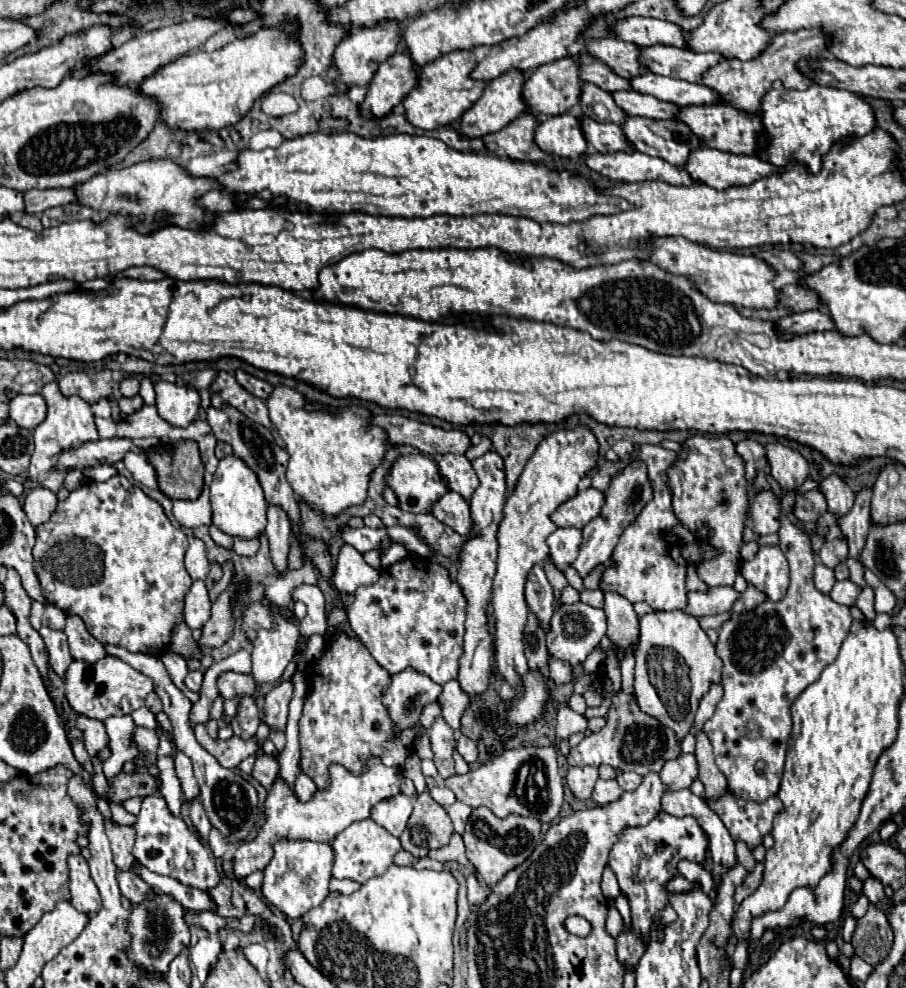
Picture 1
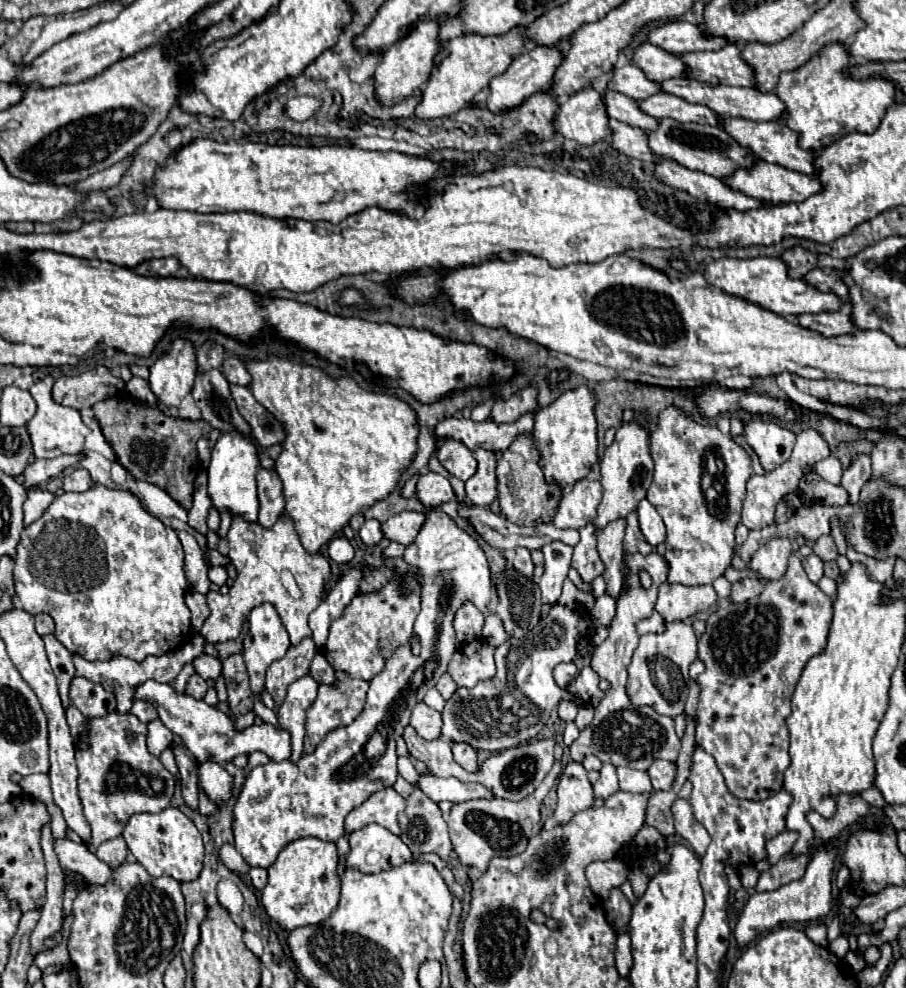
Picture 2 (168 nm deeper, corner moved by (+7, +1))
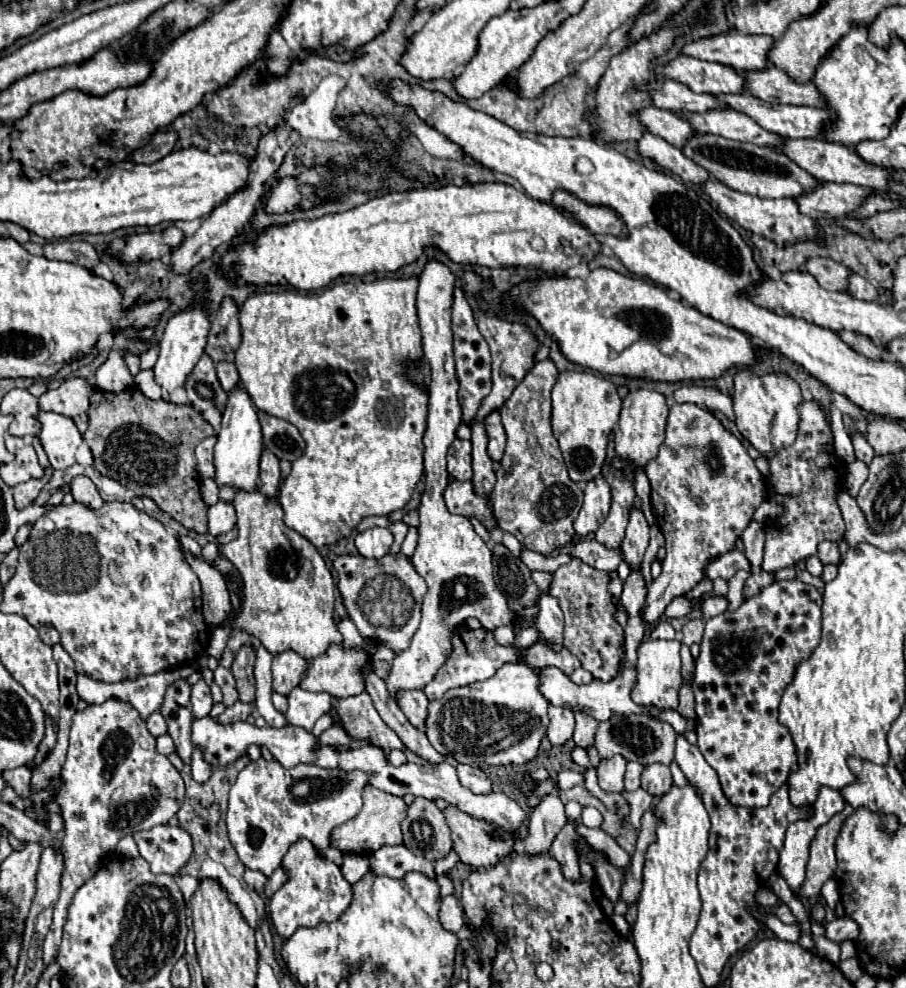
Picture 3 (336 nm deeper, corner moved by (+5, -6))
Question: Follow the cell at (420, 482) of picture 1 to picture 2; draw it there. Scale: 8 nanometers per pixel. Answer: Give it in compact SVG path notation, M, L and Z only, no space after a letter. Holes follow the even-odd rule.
M421 472L417 480L417 498L421 500L423 506L435 508L445 502L455 500L451 482L447 476L437 474L437 472Z

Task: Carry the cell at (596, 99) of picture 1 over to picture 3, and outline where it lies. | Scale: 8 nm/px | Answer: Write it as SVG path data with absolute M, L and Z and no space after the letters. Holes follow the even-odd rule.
M647 105L639 111L639 121L647 131L659 135L661 139L675 147L681 147L689 137L695 135L691 125L685 119L681 119L675 111L657 109L653 105Z

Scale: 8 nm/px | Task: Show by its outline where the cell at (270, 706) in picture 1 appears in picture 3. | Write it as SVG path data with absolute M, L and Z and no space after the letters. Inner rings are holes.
M285 651L275 655L273 667L271 667L273 691L279 695L289 695L289 691L297 687L299 679L303 679L303 675L307 673L307 667L309 667L309 661L295 651Z

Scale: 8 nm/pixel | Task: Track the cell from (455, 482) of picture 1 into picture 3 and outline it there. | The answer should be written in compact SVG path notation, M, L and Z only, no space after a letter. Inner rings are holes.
M455 439L447 451L447 471L457 481L469 481L473 477L471 469L471 441Z

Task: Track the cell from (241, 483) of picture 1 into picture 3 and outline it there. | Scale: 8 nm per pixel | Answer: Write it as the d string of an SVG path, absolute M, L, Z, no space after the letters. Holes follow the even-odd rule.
M243 389L229 393L229 403L221 419L221 431L215 445L215 483L219 487L231 485L237 491L257 491L259 483L259 459L261 459L261 425L257 421L257 409Z

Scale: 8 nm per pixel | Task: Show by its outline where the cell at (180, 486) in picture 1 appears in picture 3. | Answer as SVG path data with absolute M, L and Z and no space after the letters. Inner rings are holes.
M129 387L121 393L95 391L91 395L89 405L89 429L87 429L87 445L93 451L95 467L101 475L113 477L121 485L133 489L141 497L153 499L161 511L169 513L183 527L193 529L197 533L207 533L207 505L199 493L199 473L195 469L195 447L205 439L215 435L213 427L203 421L201 413L193 407L179 407L175 403L165 403L163 399L151 401L137 387Z

